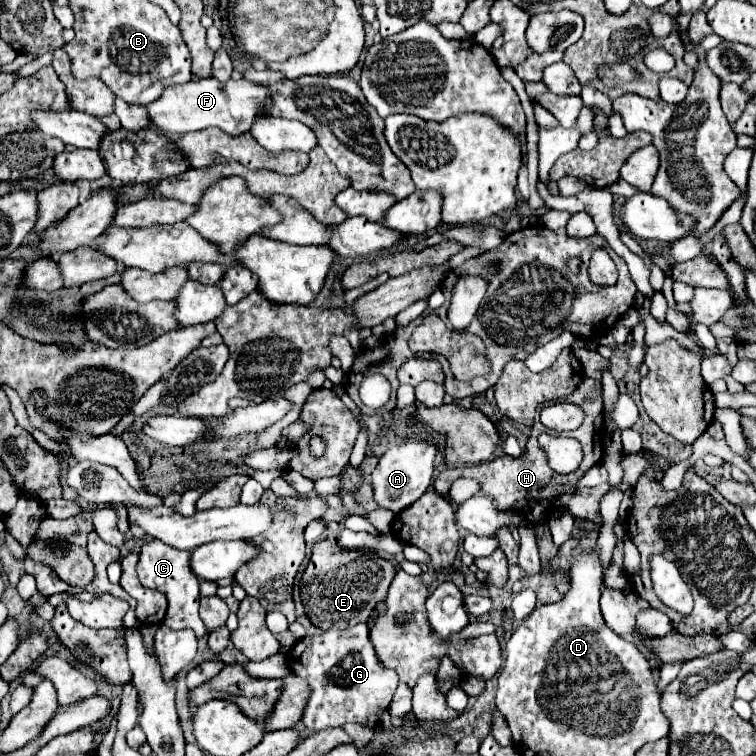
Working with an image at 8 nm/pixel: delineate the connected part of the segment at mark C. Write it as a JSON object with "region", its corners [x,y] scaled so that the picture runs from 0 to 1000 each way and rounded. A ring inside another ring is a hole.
{"region":[[[196,713],[185,724],[185,742],[183,742],[183,766],[190,776],[212,779],[222,792],[222,808],[217,816],[217,827],[225,832],[246,832],[251,829],[262,845],[272,837],[272,827],[262,816],[262,798],[265,798],[265,769],[254,758],[254,750],[249,747],[251,731],[230,726],[214,716]]]}

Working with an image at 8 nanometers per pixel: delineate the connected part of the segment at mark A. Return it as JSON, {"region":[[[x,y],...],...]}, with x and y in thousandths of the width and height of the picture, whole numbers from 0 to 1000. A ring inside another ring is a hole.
{"region":[[[521,586],[500,610],[497,620],[492,623],[492,644],[495,644],[495,663],[500,671],[513,673],[519,679],[534,676],[540,668],[550,665],[571,639],[574,628],[574,602],[577,591],[569,586]]]}

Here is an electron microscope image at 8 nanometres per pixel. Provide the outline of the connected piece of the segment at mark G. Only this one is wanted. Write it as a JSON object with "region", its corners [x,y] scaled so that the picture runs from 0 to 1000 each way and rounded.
{"region":[[[481,824],[458,835],[437,832],[421,843],[402,843],[392,851],[392,858],[397,861],[399,880],[384,880],[384,885],[405,898],[413,911],[399,948],[402,964],[439,964],[463,954],[500,962],[500,940],[513,938],[526,909],[526,893],[497,874],[487,829]]]}

